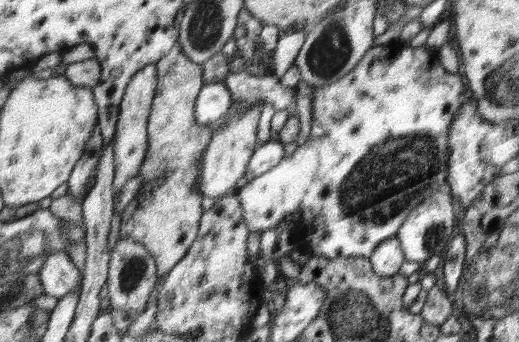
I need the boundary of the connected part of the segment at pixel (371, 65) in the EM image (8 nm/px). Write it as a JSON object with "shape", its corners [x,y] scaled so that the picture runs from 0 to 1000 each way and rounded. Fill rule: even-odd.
{"shape":[[[736,129],[717,135],[699,164],[699,173],[653,237],[638,249],[607,254],[603,260],[603,298],[599,298],[601,368],[593,409],[572,427],[561,456],[547,459],[530,488],[476,532],[472,544],[453,561],[466,594],[472,646],[476,646],[482,678],[495,675],[503,681],[514,675],[514,670],[526,670],[541,640],[551,640],[553,629],[568,626],[568,617],[584,611],[584,617],[603,629],[599,635],[603,640],[603,722],[611,722],[611,728],[597,731],[599,749],[615,746],[634,757],[711,754],[750,693],[763,690],[778,646],[805,599],[861,535],[867,371],[871,371],[884,319],[892,310],[892,298],[896,298],[896,266],[892,266],[888,222],[890,216],[884,208],[877,213],[857,208],[854,193],[846,190],[846,178],[823,149],[819,129],[809,137],[776,137],[765,161],[757,161],[750,149],[750,137],[738,137]]]}

